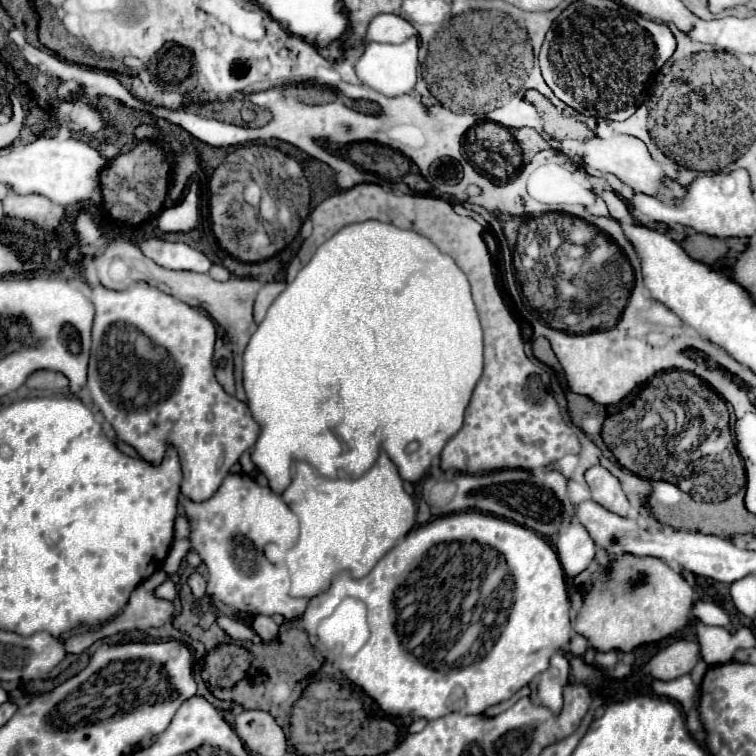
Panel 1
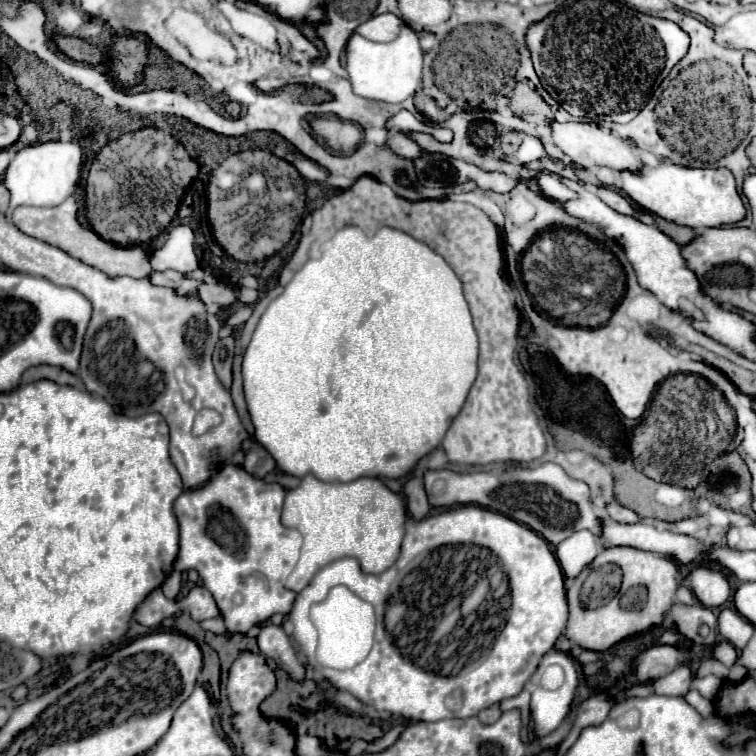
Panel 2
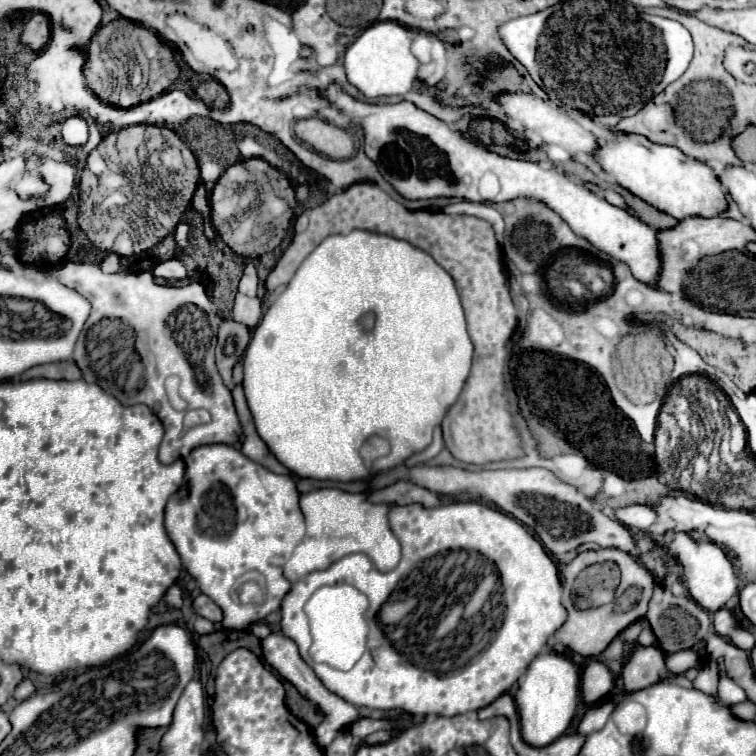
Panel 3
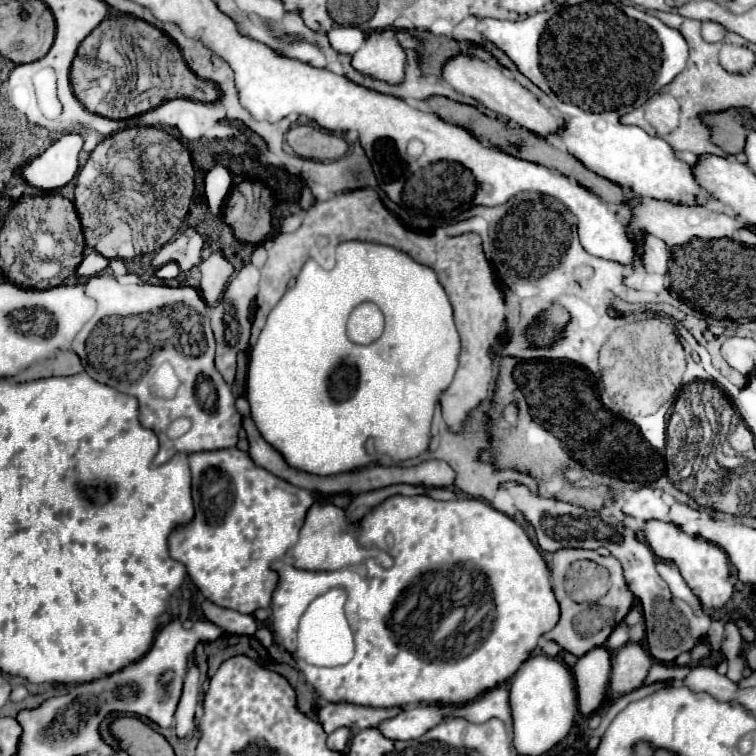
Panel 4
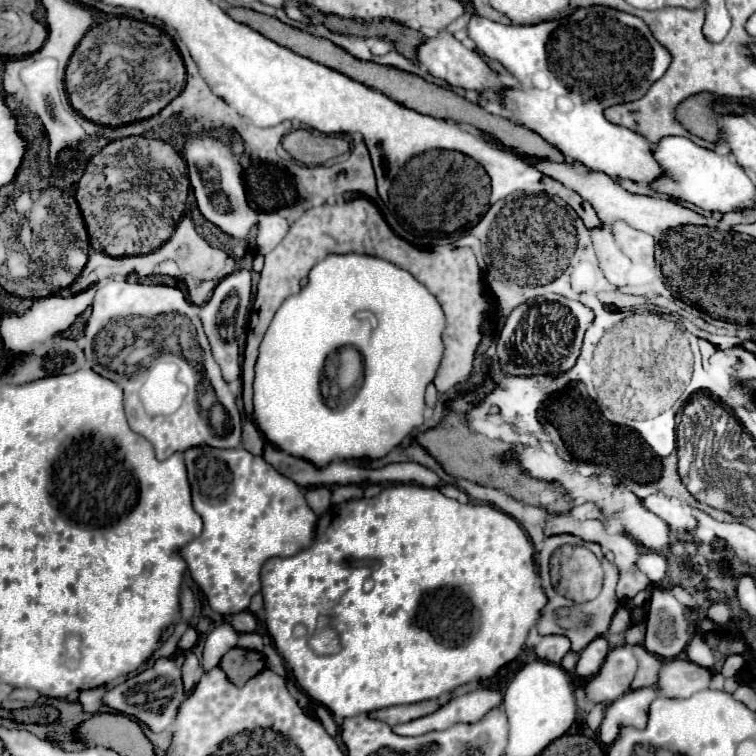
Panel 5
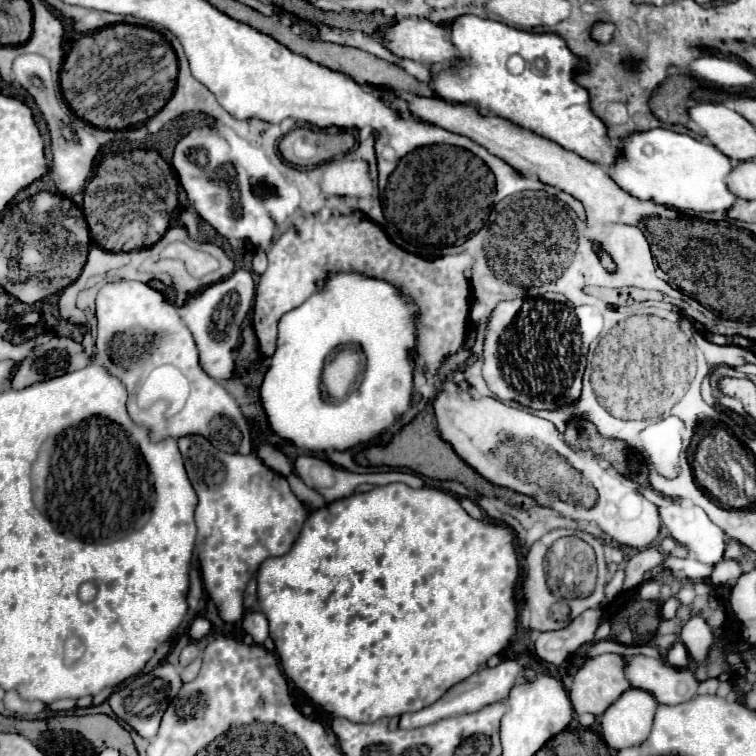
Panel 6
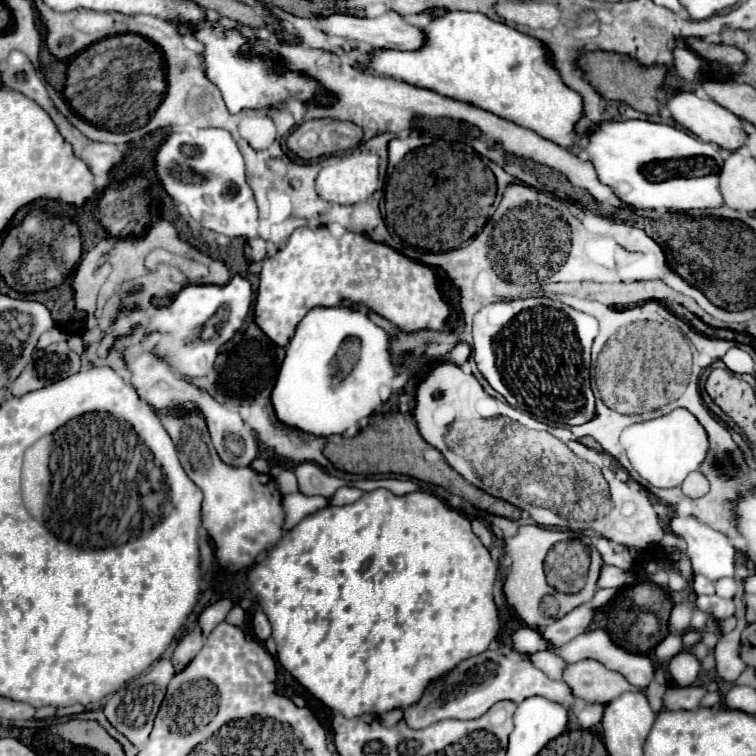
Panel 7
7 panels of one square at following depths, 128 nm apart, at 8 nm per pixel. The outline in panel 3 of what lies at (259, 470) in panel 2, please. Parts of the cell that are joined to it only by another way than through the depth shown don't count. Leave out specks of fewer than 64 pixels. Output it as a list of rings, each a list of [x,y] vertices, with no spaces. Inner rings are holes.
[[[234,386],[232,388],[232,396],[234,396],[234,404],[236,404],[236,412],[238,412],[238,418],[240,418],[240,424],[242,424],[242,430],[244,430],[244,444],[242,444],[242,452],[244,456],[248,456],[250,460],[262,464],[264,468],[268,468],[270,472],[276,472],[276,474],[290,474],[288,468],[284,468],[276,456],[272,456],[272,452],[268,452],[268,446],[262,442],[262,438],[258,436],[256,428],[254,428],[254,422],[252,422],[252,416],[250,416],[250,410],[246,406],[246,398],[244,398],[244,390],[242,386]]]

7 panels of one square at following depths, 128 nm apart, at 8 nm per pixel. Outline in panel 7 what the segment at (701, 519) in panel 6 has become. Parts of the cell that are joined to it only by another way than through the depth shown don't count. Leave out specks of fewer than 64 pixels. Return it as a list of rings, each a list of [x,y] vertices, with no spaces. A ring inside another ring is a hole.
[[[692,516],[672,518],[670,530],[686,540],[686,554],[690,556],[696,574],[702,574],[712,582],[720,578],[734,578],[736,550],[722,532]]]

